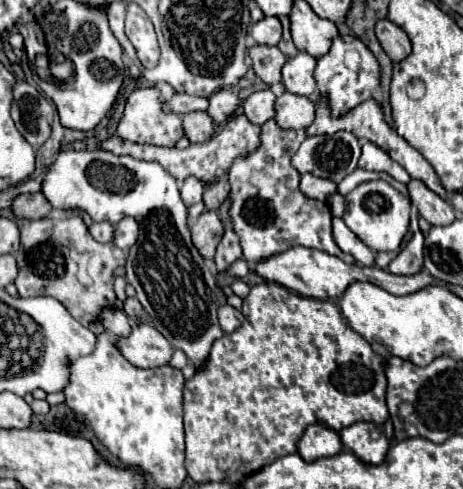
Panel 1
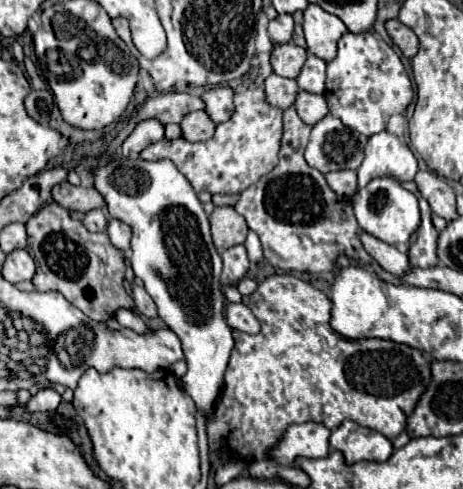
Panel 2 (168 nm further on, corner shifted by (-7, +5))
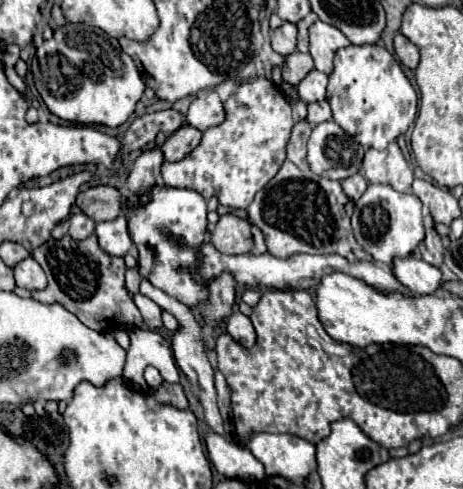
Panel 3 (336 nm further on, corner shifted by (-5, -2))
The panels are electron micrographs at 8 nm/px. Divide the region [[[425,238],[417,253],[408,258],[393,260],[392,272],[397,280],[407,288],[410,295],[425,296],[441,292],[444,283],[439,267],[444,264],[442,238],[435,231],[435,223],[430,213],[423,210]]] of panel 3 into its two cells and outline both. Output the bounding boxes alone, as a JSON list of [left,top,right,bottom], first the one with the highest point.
[[417,209,446,267],[392,253,444,296]]

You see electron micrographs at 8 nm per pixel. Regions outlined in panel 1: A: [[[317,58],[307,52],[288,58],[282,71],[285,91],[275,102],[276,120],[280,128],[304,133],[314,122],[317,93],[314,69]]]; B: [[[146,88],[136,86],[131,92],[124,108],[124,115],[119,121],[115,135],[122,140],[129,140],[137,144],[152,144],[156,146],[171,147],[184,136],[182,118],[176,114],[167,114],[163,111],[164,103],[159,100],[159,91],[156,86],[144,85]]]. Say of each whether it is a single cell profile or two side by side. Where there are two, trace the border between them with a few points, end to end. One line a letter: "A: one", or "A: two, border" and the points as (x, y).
A: two, border (285, 91), (299, 94), (313, 98)
B: one

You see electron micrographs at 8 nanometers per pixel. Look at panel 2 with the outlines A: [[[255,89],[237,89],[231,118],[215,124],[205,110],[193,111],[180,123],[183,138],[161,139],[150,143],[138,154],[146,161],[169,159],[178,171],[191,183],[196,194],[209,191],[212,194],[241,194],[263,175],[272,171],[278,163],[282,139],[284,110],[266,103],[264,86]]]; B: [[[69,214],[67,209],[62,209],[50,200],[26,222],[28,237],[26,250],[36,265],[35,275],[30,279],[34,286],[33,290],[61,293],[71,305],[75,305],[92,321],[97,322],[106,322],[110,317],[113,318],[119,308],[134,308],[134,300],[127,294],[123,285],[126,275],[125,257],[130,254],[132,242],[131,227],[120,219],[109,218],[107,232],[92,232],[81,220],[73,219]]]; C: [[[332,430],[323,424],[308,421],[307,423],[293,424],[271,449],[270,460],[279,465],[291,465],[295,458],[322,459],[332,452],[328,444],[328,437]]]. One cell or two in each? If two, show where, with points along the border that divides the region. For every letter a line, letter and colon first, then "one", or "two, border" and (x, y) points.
A: two, border (216, 124), (214, 133), (206, 140), (191, 141), (183, 138)
B: two, border (107, 232), (109, 240), (126, 255)
C: one

